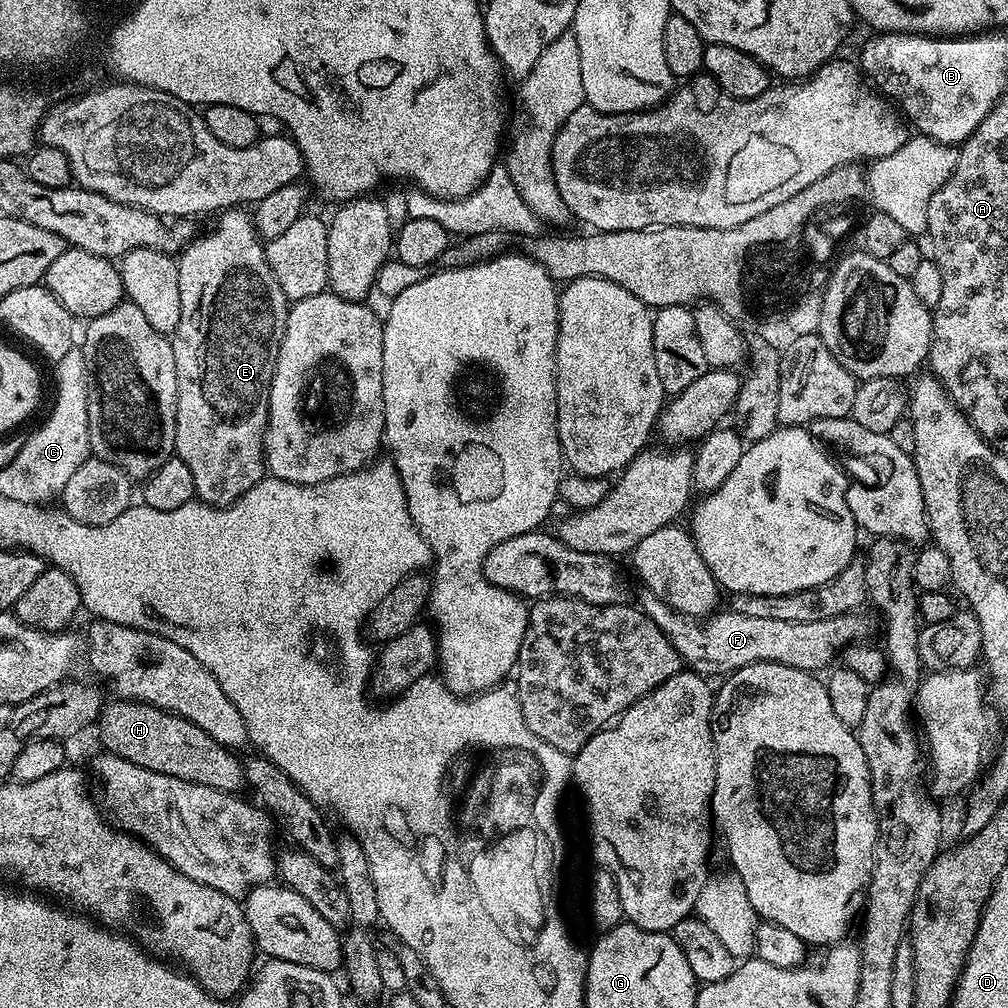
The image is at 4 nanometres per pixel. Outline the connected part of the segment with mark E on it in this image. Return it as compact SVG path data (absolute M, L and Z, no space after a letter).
M239 207L229 208L215 217L216 225L212 232L205 236L197 235L179 253L176 265L178 266L178 290L182 297L182 318L178 318L176 331L171 333L170 339L174 350L176 363L176 381L178 382L178 402L176 403L176 451L175 455L186 466L190 466L190 474L194 474L195 499L217 506L227 506L242 498L246 490L250 490L260 480L265 479L264 466L264 431L268 425L268 395L276 369L278 350L284 333L284 319L288 317L290 301L282 294L282 286L278 286L278 278L274 278L274 270L270 270L268 259L264 253L265 245L256 232L253 217Z

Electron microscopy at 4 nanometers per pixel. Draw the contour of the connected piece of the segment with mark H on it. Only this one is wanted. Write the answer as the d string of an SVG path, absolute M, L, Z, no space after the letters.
M113 699L113 704L103 705L98 729L103 747L134 766L154 770L158 774L170 774L182 778L187 784L210 786L233 794L244 788L244 765L235 751L222 747L206 730L194 726L186 718L152 704L143 704L137 700Z

